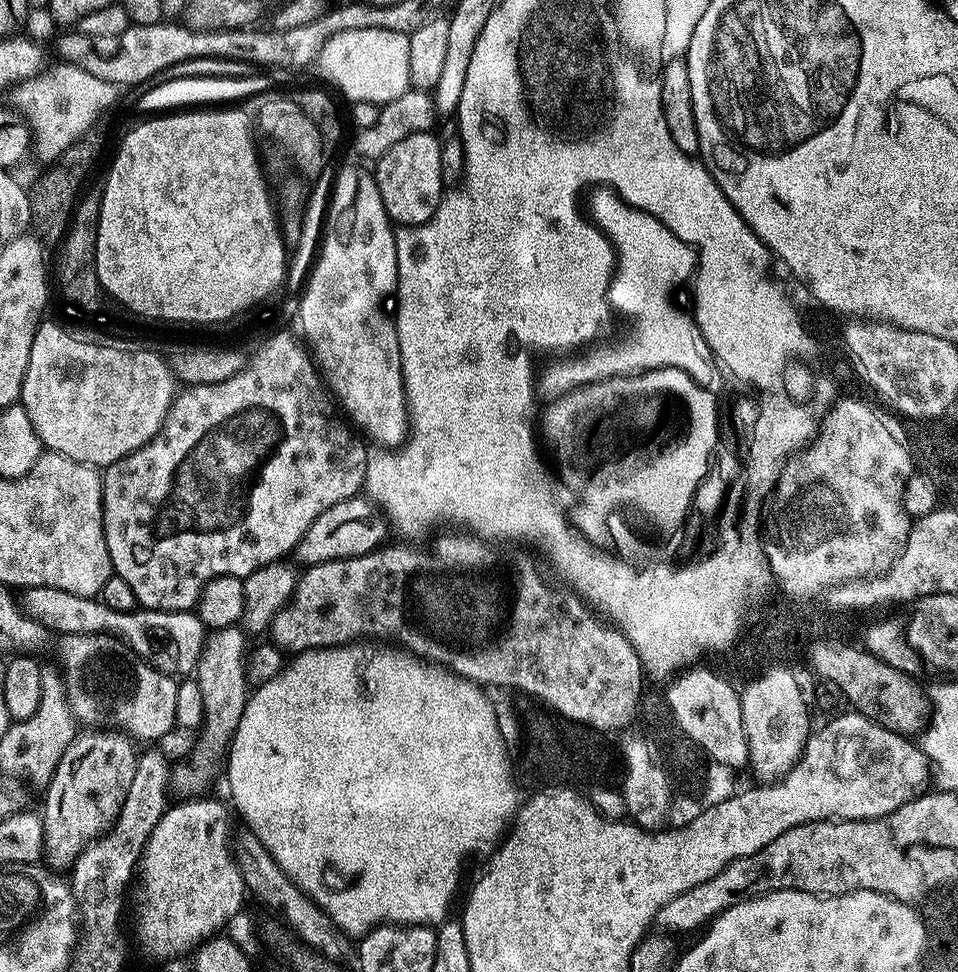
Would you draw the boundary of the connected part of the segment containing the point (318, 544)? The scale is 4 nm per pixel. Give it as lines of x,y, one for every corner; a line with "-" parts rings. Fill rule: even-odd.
357,494
351,500
338,502
338,506
330,506
330,510
314,518
310,530
306,530
306,534
296,543
295,563
300,566
311,566
331,560
363,556
381,544
385,536
386,524
381,515
363,495

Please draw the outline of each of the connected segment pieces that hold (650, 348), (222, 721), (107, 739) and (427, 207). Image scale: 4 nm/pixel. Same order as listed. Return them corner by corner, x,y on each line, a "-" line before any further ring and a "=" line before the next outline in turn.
600,186
593,192
596,193
592,196
591,223
607,236
616,256
616,267
612,273
616,284
612,284
612,300
616,300
616,304
620,304
620,308
624,308
624,312
632,316
632,340
628,340
628,352
632,352
632,364
656,364
659,368
677,368
690,374
690,378
694,378
694,382
698,382
702,390
719,393
721,369
713,357
712,348
700,333
695,319
689,313
687,316
672,301
672,291
696,271
698,257
693,245
678,238
678,234
671,232
658,216
652,216
649,212
625,202
611,187
=
239,627
214,628
205,635
204,646
200,656
196,659
196,670
194,678
198,686
202,689
202,706
204,707
204,722
198,732
199,747
192,752
190,760
177,763
170,774
170,788
175,794
178,793
182,798
200,798
205,795
208,783
212,780
212,775
216,772
216,767
221,767
225,759
228,745
232,742
232,736
236,732
238,722
242,718
242,710
246,706
250,695
248,679
244,676
244,662
246,659
246,636
=
88,730
77,735
76,739
62,754
62,762
58,762
58,770
54,770
54,778
48,783
44,796
44,851
42,860
49,869
71,869
76,859
83,854
84,849
94,840
99,840
122,810
122,802
128,793
130,782
134,782
134,770
138,759
133,741
129,737
114,730
=
431,131
410,134
410,138
402,138
395,146
390,146
386,154
382,154
374,164
374,175
378,194
382,194
382,206
386,206
388,219
400,226
411,226
426,222
438,210
441,199
446,191
446,185
442,178
442,158
440,157
439,139
432,137

